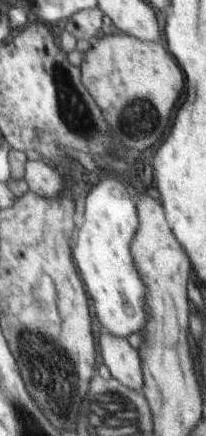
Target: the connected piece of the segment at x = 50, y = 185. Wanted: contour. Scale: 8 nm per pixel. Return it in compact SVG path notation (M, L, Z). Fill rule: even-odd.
M40 160L27 162L24 179L29 189L40 197L58 197L63 193L63 181L60 181L60 177L56 170Z

